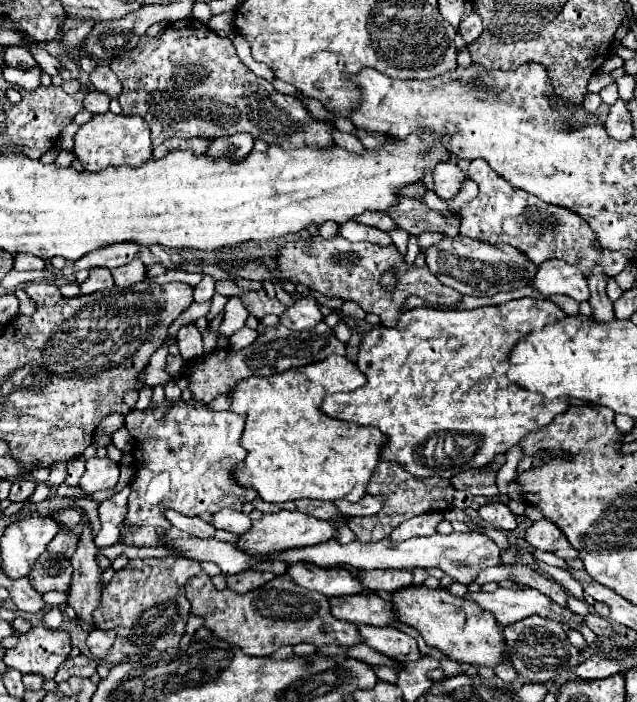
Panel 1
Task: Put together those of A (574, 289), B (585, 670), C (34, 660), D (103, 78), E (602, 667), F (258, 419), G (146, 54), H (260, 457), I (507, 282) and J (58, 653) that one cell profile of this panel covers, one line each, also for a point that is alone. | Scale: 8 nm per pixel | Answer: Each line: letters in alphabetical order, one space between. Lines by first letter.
A
B E
C J
D
F H
G
I

